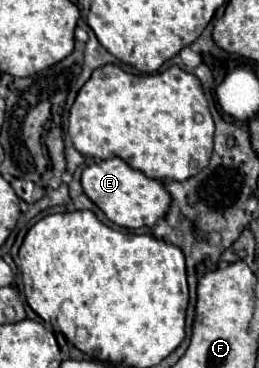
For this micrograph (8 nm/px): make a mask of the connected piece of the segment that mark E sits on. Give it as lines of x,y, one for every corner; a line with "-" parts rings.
112,157
106,161
98,161
82,171
82,187
84,193
104,211
104,215
126,229
140,229
144,225
152,227
158,219
162,219
170,211
172,197
162,181
146,177
142,171
132,169
124,159

